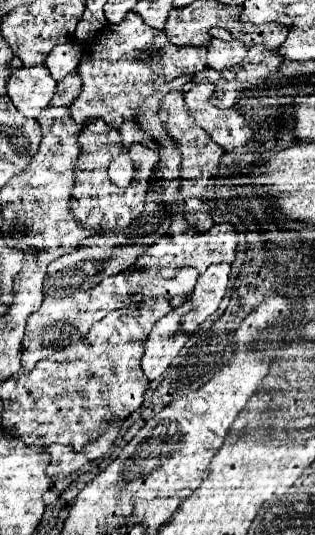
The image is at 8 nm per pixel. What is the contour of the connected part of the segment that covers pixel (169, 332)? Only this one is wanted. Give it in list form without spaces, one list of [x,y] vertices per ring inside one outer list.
[[[185,302],[181,308],[171,310],[165,318],[157,322],[153,332],[149,334],[149,340],[145,344],[145,354],[141,360],[143,372],[149,380],[159,378],[171,364],[171,360],[179,354],[185,340],[171,340],[179,334],[179,322],[183,314],[189,312],[189,302]]]

